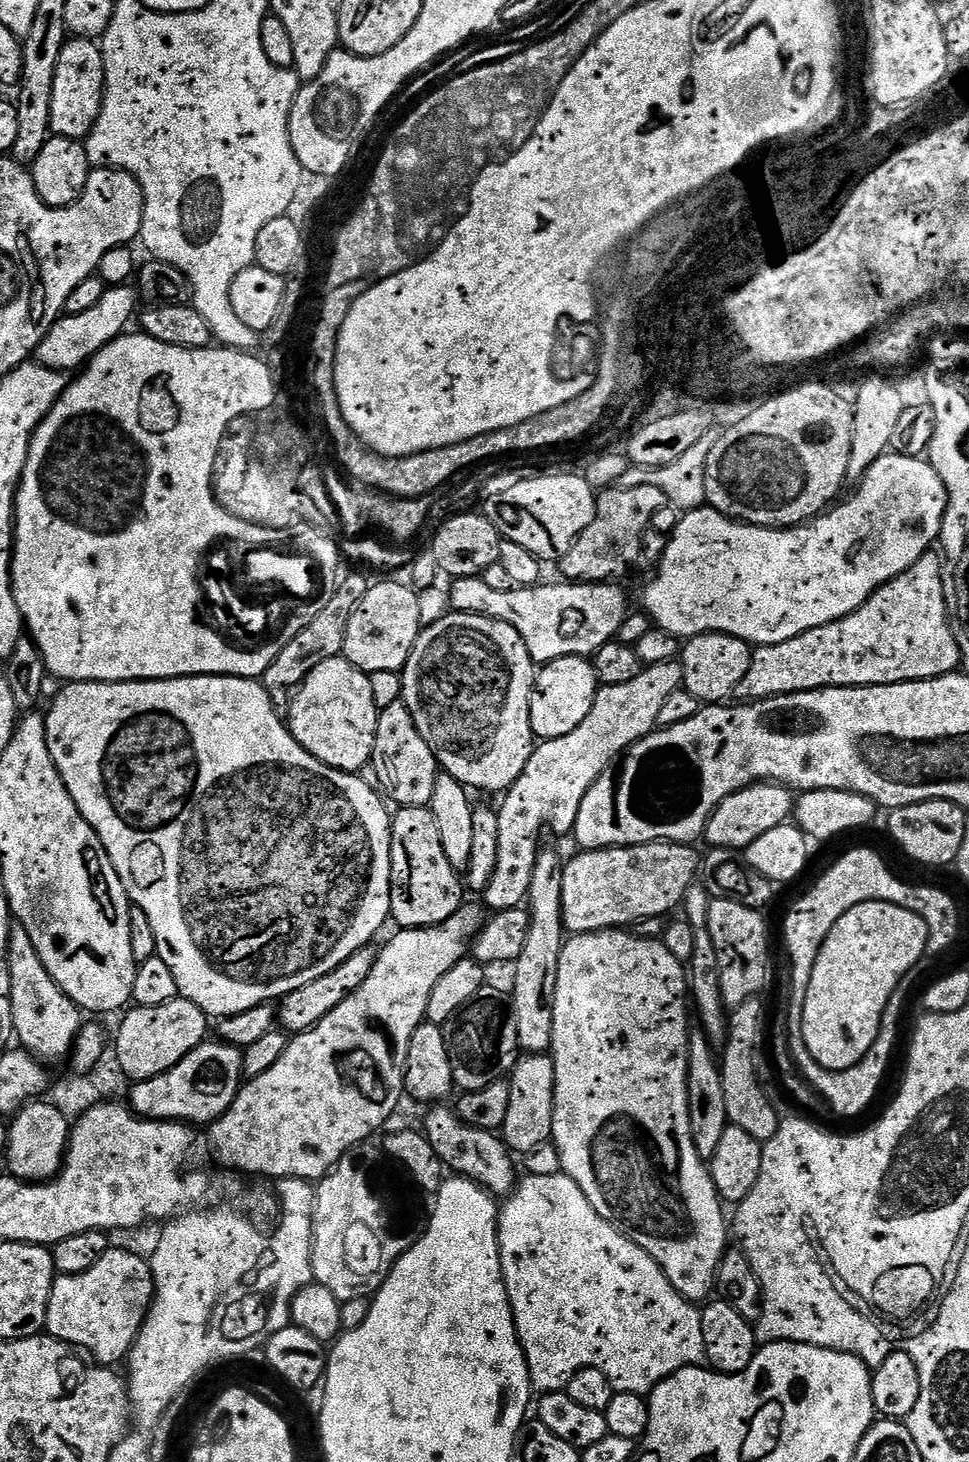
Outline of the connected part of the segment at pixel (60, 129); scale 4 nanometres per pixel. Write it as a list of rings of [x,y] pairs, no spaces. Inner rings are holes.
[[[69,39],[62,50],[62,58],[58,58],[58,70],[54,70],[54,95],[50,98],[50,126],[53,133],[71,140],[83,141],[98,122],[103,105],[104,53],[101,45],[96,40]]]

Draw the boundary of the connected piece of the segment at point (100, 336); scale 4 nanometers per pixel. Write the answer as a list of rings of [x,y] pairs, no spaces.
[[[105,287],[98,306],[86,310],[86,314],[61,315],[60,319],[56,321],[56,325],[44,335],[42,342],[36,348],[35,359],[42,366],[55,372],[72,374],[83,369],[88,361],[94,359],[103,348],[110,346],[110,342],[114,342],[119,336],[123,336],[129,331],[128,323],[131,320],[133,323],[138,312],[136,304],[138,305],[138,292],[135,287]]]

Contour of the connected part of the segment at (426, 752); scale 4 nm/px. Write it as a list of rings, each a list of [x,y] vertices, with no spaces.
[[[403,699],[394,702],[394,706],[379,709],[379,714],[370,763],[378,772],[383,795],[396,806],[429,807],[434,798],[434,786],[442,775],[434,750],[430,750],[426,738],[418,734],[418,726],[414,726],[414,718],[410,718],[410,710]]]

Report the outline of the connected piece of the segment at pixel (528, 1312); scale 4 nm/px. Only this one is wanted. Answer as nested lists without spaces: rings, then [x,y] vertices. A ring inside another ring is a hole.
[[[563,1171],[553,1176],[550,1174],[525,1175],[519,1181],[518,1187],[511,1196],[503,1201],[500,1208],[498,1242],[500,1243],[502,1274],[514,1314],[516,1333],[528,1363],[528,1373],[532,1379],[533,1389],[537,1393],[563,1392],[567,1389],[570,1378],[574,1378],[574,1374],[578,1370],[597,1368],[602,1370],[602,1374],[606,1374],[606,1378],[610,1378],[616,1392],[648,1394],[667,1376],[673,1376],[675,1372],[683,1368],[695,1368],[701,1363],[702,1341],[697,1305],[693,1301],[687,1300],[682,1294],[678,1294],[678,1290],[674,1290],[674,1286],[668,1281],[655,1258],[646,1250],[642,1250],[642,1246],[635,1244],[627,1232],[617,1228],[606,1218],[602,1218],[602,1214],[598,1214],[598,1210],[594,1210],[594,1206],[590,1206],[590,1198],[586,1198],[586,1194],[582,1194],[578,1182],[574,1182],[574,1178],[565,1176]]]

